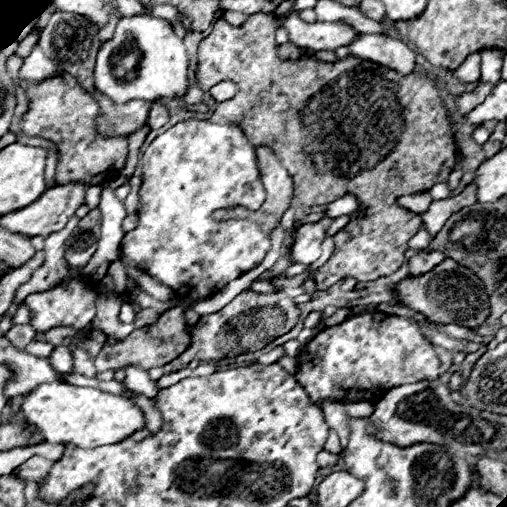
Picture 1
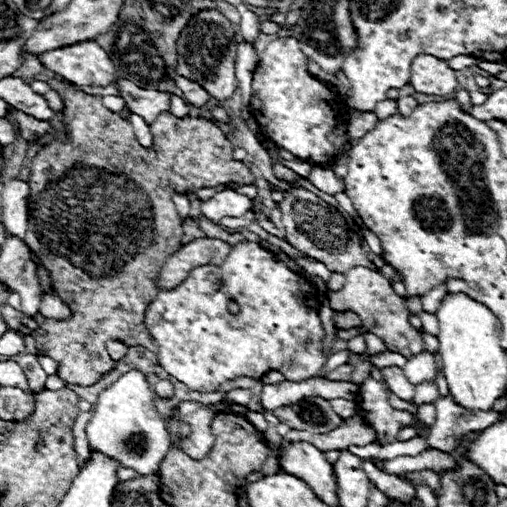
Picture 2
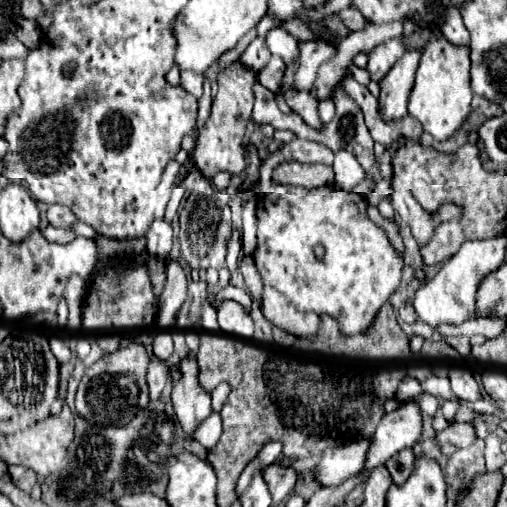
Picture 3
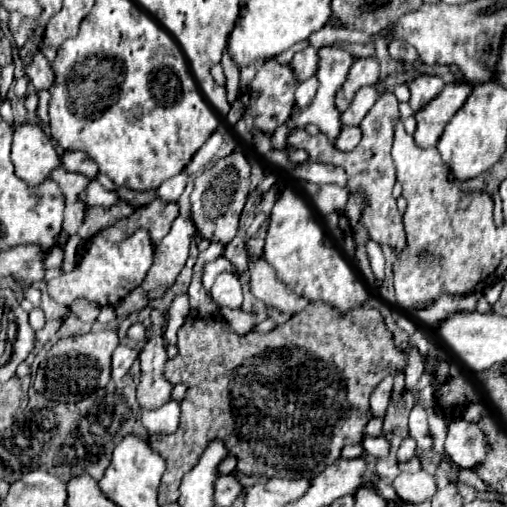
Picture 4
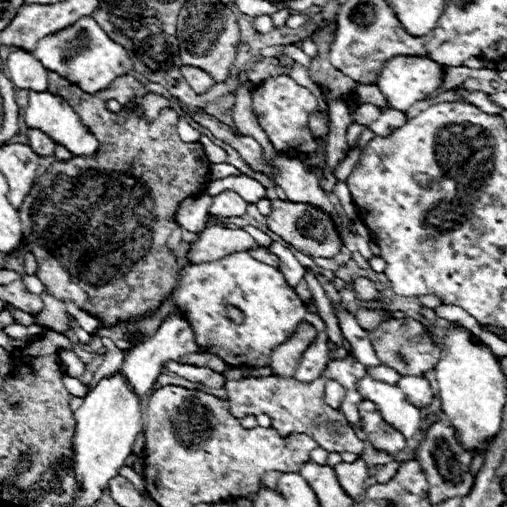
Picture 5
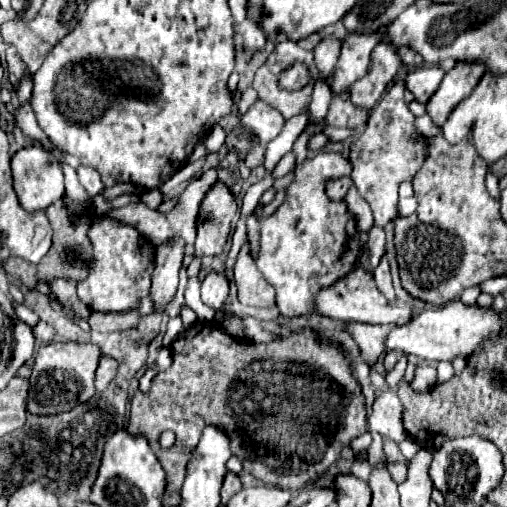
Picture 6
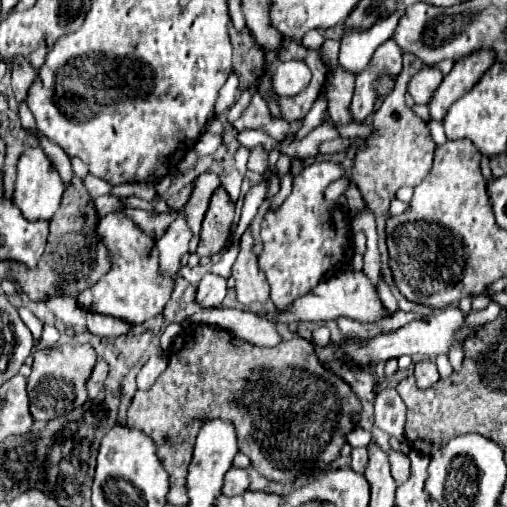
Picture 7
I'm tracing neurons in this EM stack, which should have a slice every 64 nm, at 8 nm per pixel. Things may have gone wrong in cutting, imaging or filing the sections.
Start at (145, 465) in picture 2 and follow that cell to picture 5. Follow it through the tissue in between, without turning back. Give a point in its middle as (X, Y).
(141, 365)

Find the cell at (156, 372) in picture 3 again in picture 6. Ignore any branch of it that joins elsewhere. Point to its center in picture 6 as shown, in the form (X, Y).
(109, 367)

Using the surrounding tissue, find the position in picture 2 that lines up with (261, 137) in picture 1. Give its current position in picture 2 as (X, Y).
(144, 295)

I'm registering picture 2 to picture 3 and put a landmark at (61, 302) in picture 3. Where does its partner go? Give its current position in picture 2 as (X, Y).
(336, 70)

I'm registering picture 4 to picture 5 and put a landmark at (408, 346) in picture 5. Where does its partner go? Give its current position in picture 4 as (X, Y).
(272, 87)

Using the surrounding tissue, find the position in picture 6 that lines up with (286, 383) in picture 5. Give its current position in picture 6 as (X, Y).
(363, 177)

